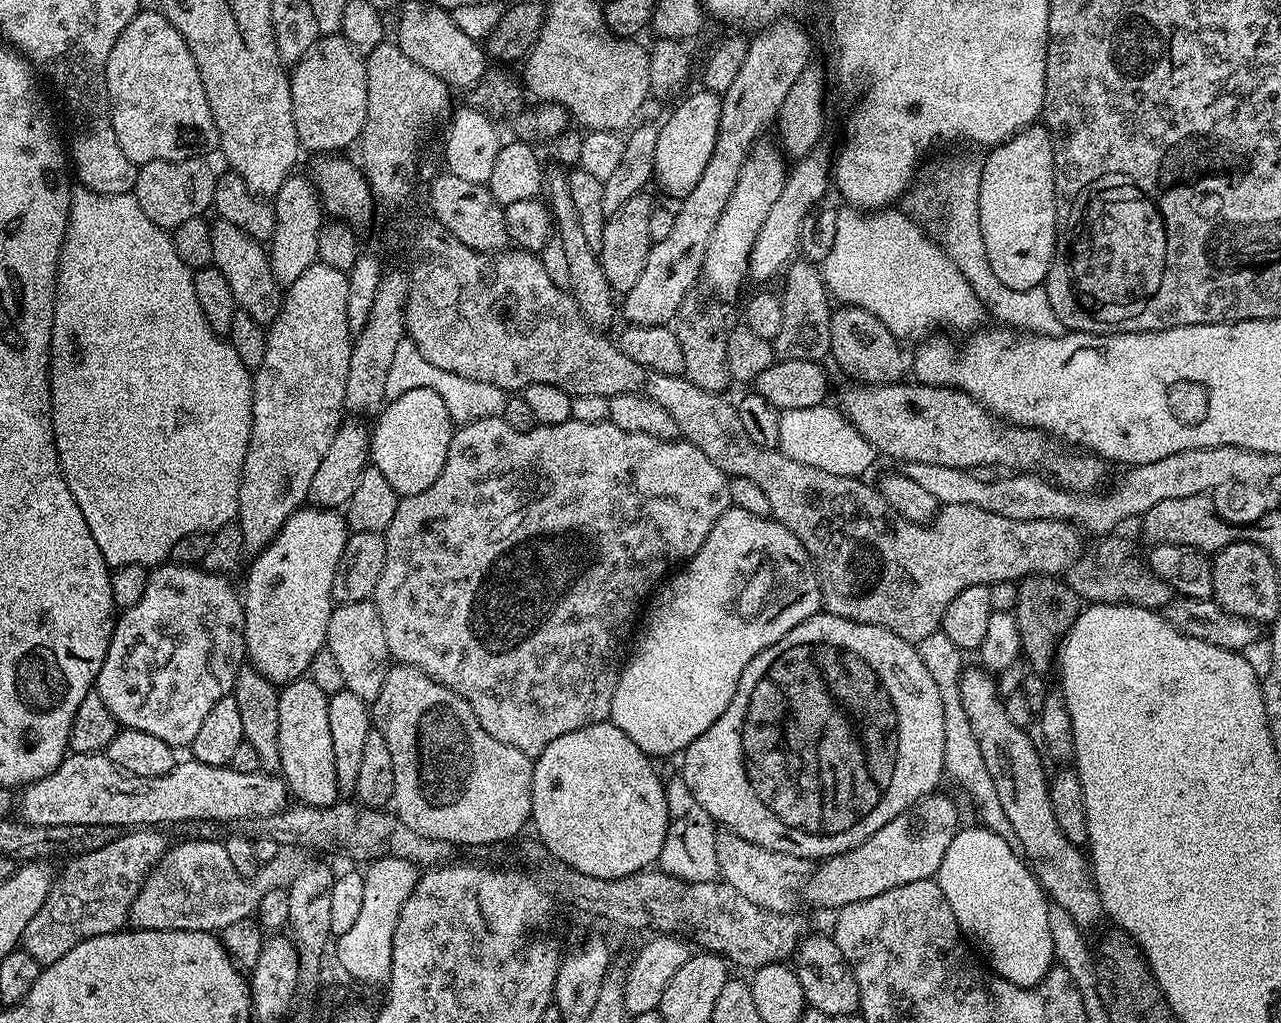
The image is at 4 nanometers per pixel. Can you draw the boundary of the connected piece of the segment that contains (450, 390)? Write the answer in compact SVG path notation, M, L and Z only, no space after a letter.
M405 342L399 344L390 365L390 374L386 377L385 401L402 398L402 394L415 388L429 388L446 402L446 410L450 418L457 424L468 424L471 420L481 420L487 416L503 417L504 407L509 398L509 393L498 386L490 386L486 382L474 382L470 378L462 378L458 374L450 374L446 370L432 368L430 362L422 358L415 344Z

